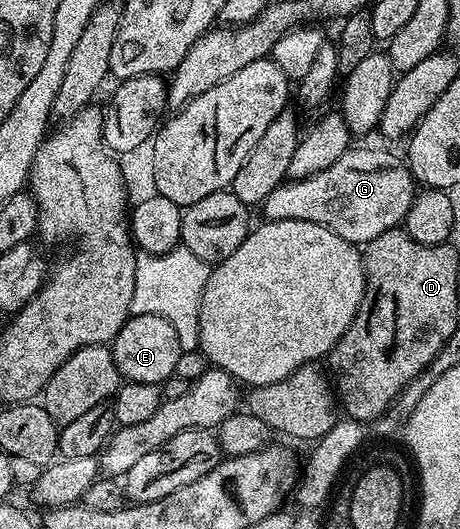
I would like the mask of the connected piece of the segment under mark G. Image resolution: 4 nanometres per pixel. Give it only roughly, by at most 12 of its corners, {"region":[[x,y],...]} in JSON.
{"region":[[384,149],[285,180],[270,221],[318,223],[357,247],[397,228],[418,192]]}

